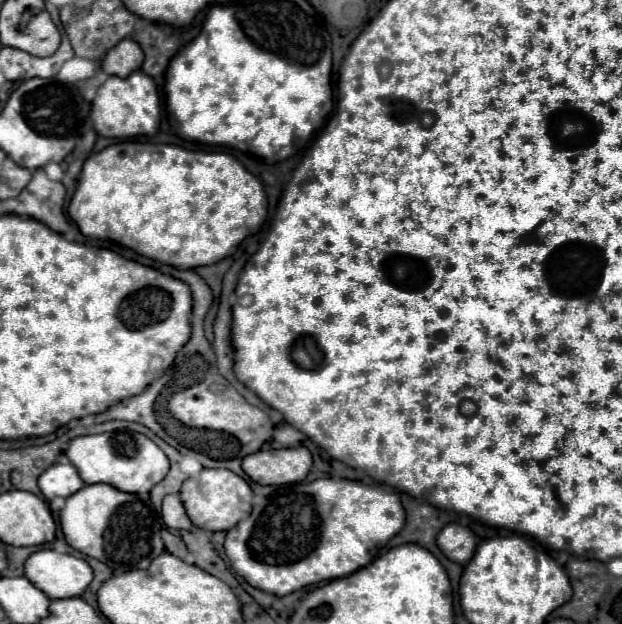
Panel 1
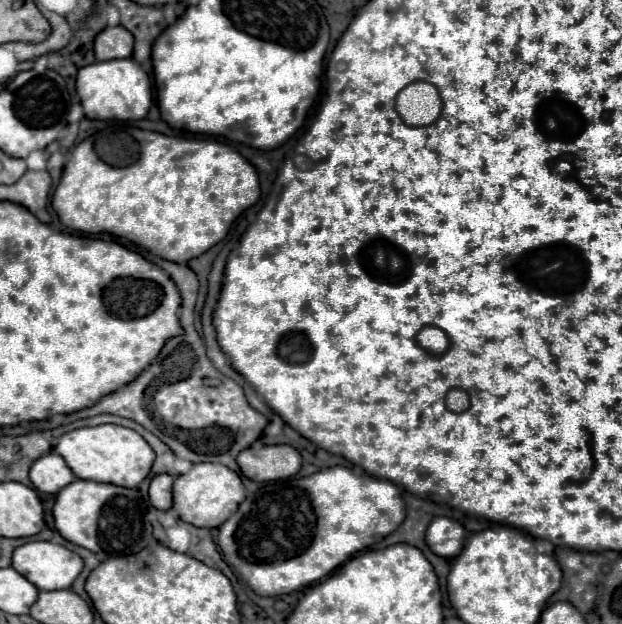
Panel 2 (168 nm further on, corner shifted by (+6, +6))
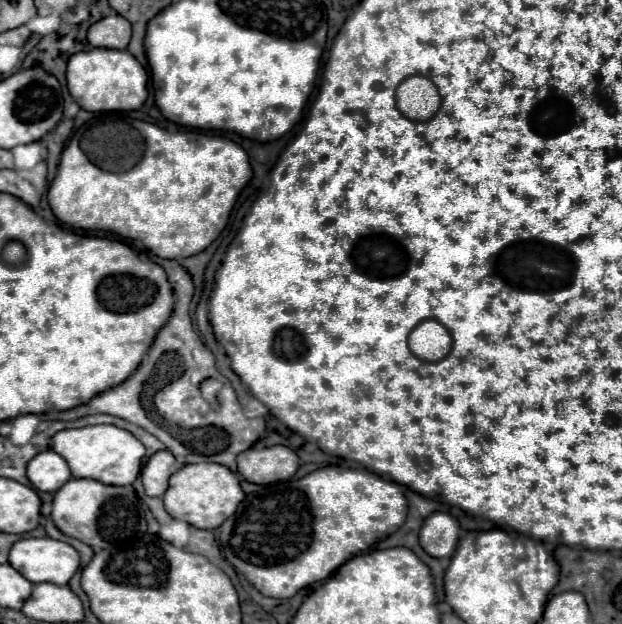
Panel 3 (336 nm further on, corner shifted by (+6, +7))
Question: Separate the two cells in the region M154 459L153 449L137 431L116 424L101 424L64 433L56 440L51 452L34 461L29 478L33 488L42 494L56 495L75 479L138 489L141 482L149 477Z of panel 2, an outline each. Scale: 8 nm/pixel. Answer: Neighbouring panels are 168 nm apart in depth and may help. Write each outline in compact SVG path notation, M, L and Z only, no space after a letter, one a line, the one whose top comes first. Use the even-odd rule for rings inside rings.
M116 424L82 427L64 433L56 440L53 451L64 459L77 479L137 489L149 477L155 459L153 449L137 431Z
M53 450L34 461L30 467L29 478L38 493L54 495L77 479L64 459Z

